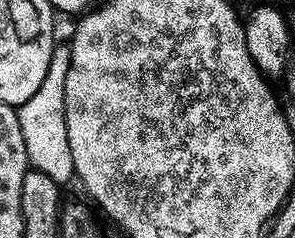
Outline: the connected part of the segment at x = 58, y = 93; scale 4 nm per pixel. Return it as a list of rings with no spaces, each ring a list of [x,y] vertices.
[[[57,44],[52,50],[50,67],[46,67],[46,79],[42,87],[18,107],[18,123],[22,127],[22,143],[26,143],[26,155],[31,168],[50,175],[54,183],[67,186],[68,180],[76,177],[74,155],[70,155],[70,139],[66,139],[66,71],[70,71],[71,48]]]

